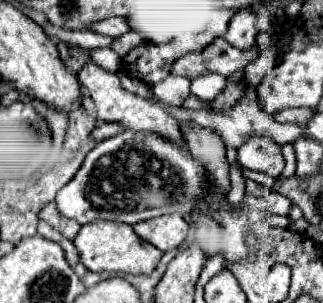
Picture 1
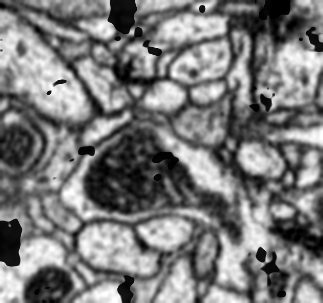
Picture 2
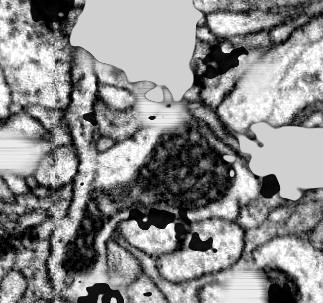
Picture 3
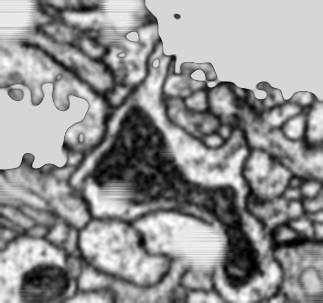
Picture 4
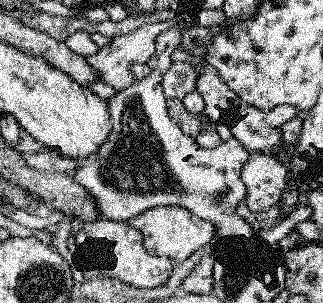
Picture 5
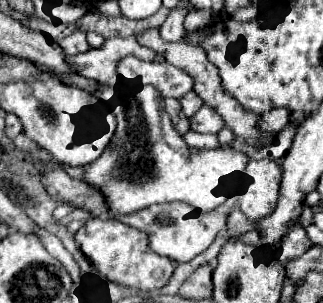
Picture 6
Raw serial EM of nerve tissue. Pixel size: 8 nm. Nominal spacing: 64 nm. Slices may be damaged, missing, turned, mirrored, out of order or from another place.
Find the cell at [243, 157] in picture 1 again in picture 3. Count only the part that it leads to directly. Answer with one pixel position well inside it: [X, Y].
[59, 168]

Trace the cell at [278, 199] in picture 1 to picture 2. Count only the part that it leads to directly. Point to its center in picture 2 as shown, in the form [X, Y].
[282, 211]

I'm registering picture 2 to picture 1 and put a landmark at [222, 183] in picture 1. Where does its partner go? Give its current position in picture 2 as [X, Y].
[222, 183]

